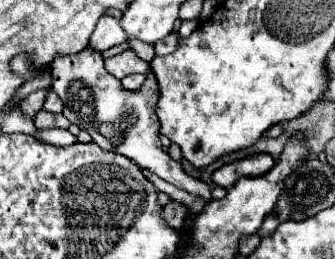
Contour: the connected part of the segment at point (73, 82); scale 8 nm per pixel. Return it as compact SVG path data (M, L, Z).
M85 47L83 51L79 53L73 53L73 55L63 55L63 57L55 57L55 61L51 63L51 89L61 97L63 101L63 115L79 125L81 129L89 131L93 141L99 143L101 147L107 147L99 135L99 129L97 125L101 123L117 123L117 121L123 121L127 119L127 131L125 131L125 141L117 147L113 147L113 151L133 159L137 165L141 167L147 167L149 171L153 171L155 175L159 175L161 179L165 179L167 183L191 193L191 195L197 195L197 197L203 197L205 201L211 201L211 187L201 181L201 179L195 179L191 175L185 173L185 169L181 167L181 163L173 161L169 157L167 151L163 151L161 147L161 141L159 141L159 117L155 113L155 103L159 101L159 85L155 81L155 75L149 71L147 73L147 79L143 83L143 87L135 89L135 91L129 91L129 89L123 89L121 81L117 77L113 77L111 73L107 73L105 69L105 63L103 63L103 53L93 49L93 47Z

